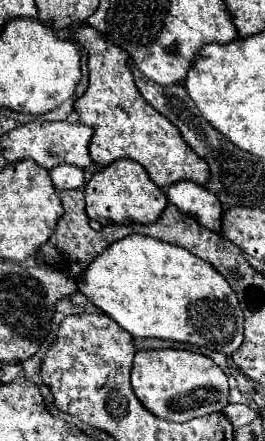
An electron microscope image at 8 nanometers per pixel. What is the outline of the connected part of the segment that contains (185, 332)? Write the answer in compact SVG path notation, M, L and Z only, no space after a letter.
M133 234L117 240L89 264L81 278L77 278L77 288L133 338L163 338L195 346L209 346L211 350L227 356L237 352L243 342L243 312L227 280L209 262L189 254L185 248L161 242L157 238Z

